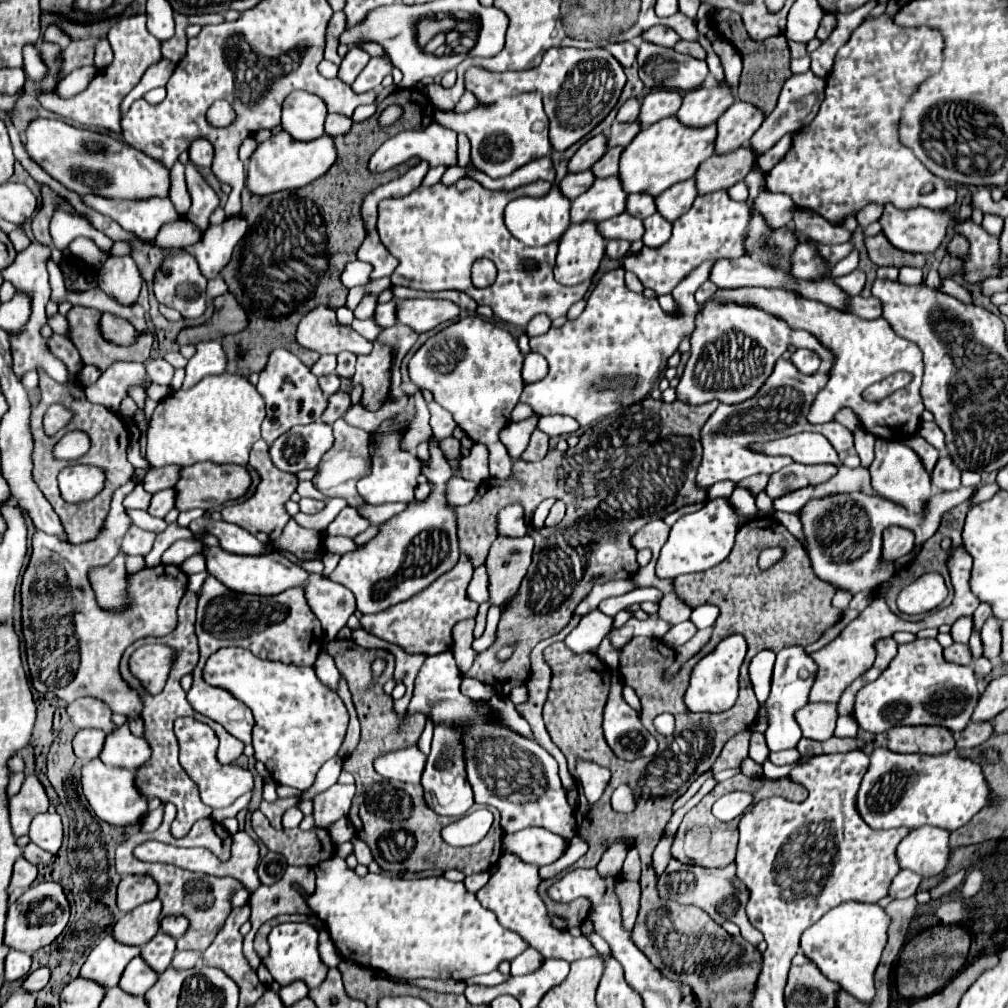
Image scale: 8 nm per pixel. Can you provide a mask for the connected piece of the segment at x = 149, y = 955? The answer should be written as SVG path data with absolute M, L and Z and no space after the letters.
M159 931L149 943L141 947L141 957L145 957L145 963L155 973L163 973L171 963L173 951L175 951L175 939Z

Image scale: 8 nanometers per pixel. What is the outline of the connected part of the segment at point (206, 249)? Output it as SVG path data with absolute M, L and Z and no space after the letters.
M241 215L229 217L221 225L211 225L209 229L205 229L201 233L201 239L195 245L185 247L185 251L197 259L201 273L211 279L217 277L217 273L229 263L231 251L245 235L245 231L247 221Z

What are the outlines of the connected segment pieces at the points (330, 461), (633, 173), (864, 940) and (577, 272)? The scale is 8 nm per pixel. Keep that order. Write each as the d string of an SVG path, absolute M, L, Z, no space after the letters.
M339 419L337 423L333 423L333 435L335 435L335 445L325 453L325 457L321 459L321 465L317 467L317 473L313 477L313 485L325 495L325 497L339 497L345 499L349 507L359 509L367 503L361 501L361 495L355 489L357 479L365 477L369 473L369 465L371 465L371 453L369 453L369 433L347 425L343 419Z
M675 117L661 119L651 127L641 129L637 137L623 149L619 159L619 177L625 193L649 193L651 197L657 197L671 185L691 179L697 167L713 155L715 135L715 123L693 129L681 125Z
M841 903L833 911L827 911L815 925L805 929L801 935L803 955L815 963L825 977L837 981L845 991L861 1001L871 1001L875 995L873 973L881 959L881 951L887 943L889 917L879 905L869 903Z
M589 221L589 223L581 223L581 225L571 225L559 241L555 279L561 285L579 285L583 281L589 281L595 275L595 271L599 269L603 255L605 255L605 239L599 235L595 223Z

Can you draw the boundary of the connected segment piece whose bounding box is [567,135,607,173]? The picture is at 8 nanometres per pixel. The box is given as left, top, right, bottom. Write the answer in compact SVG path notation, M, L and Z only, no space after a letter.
M595 135L591 137L589 141L585 141L577 153L569 159L569 165L567 165L567 171L569 173L581 173L585 169L589 169L603 153L605 153L607 145L605 145L605 135Z

